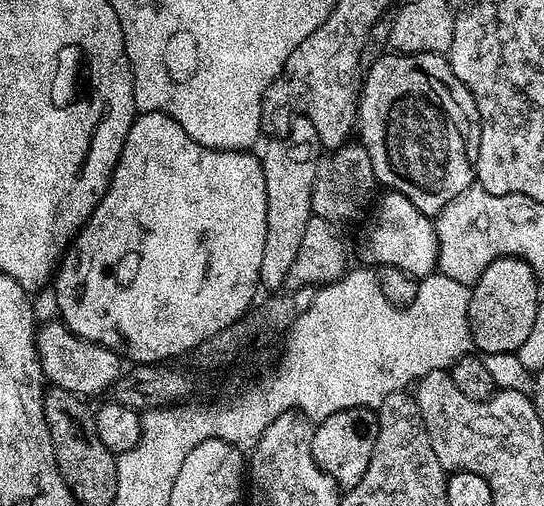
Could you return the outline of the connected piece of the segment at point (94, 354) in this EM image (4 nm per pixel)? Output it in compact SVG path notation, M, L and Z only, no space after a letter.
M61 320L47 322L38 327L35 348L39 351L39 363L43 377L50 385L60 386L80 396L99 394L108 389L121 373L120 355L114 350L90 342L88 338L74 334Z

